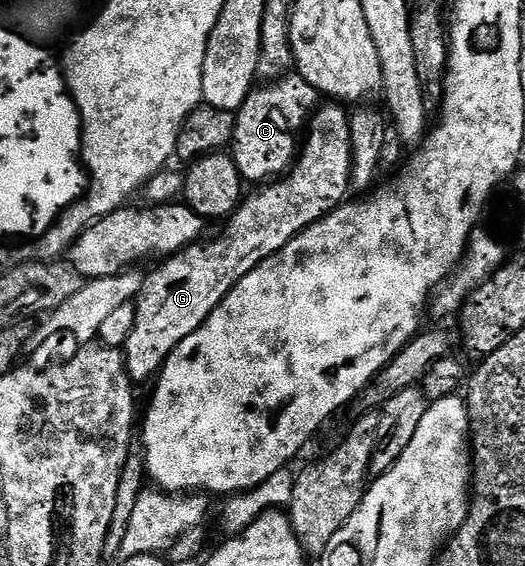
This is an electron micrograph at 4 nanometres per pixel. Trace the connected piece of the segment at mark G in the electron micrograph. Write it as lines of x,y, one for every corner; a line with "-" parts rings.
339,102
325,104
313,114
306,128
302,150
283,178
257,186
253,195
245,194
235,213
229,215
223,224
224,232
213,243
204,241
183,247
177,255
167,256
161,267
145,274
142,289
134,300
134,327
122,348
129,379
137,384
148,378
151,380
164,366
172,350
207,321
226,293
230,293
246,273
278,253
295,235
349,198
352,121
349,112
344,112
345,108

